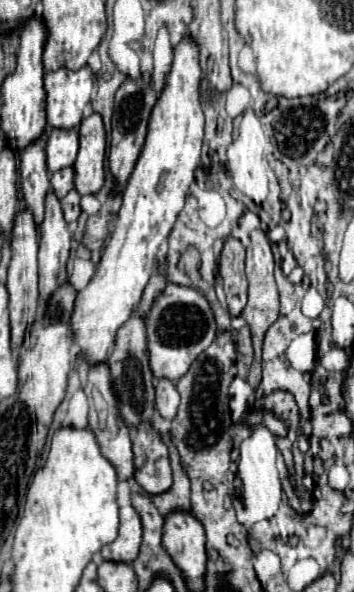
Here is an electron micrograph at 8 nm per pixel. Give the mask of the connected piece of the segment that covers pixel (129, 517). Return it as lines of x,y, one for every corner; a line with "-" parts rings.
133,505
121,507
119,509
119,535
113,543
105,545
101,549
103,559
107,561
133,561
139,553
139,545
141,545
141,517
139,513
133,509

